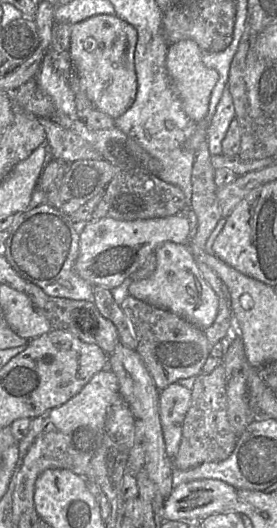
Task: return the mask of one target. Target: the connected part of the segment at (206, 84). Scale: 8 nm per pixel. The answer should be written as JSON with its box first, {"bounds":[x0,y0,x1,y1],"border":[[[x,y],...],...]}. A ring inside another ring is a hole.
{"bounds":[166,40,218,123],"border":[[[181,40],[169,45],[166,68],[186,115],[196,123],[201,122],[208,113],[210,94],[218,80],[218,73],[204,65],[201,59],[201,49],[192,40]]]}

